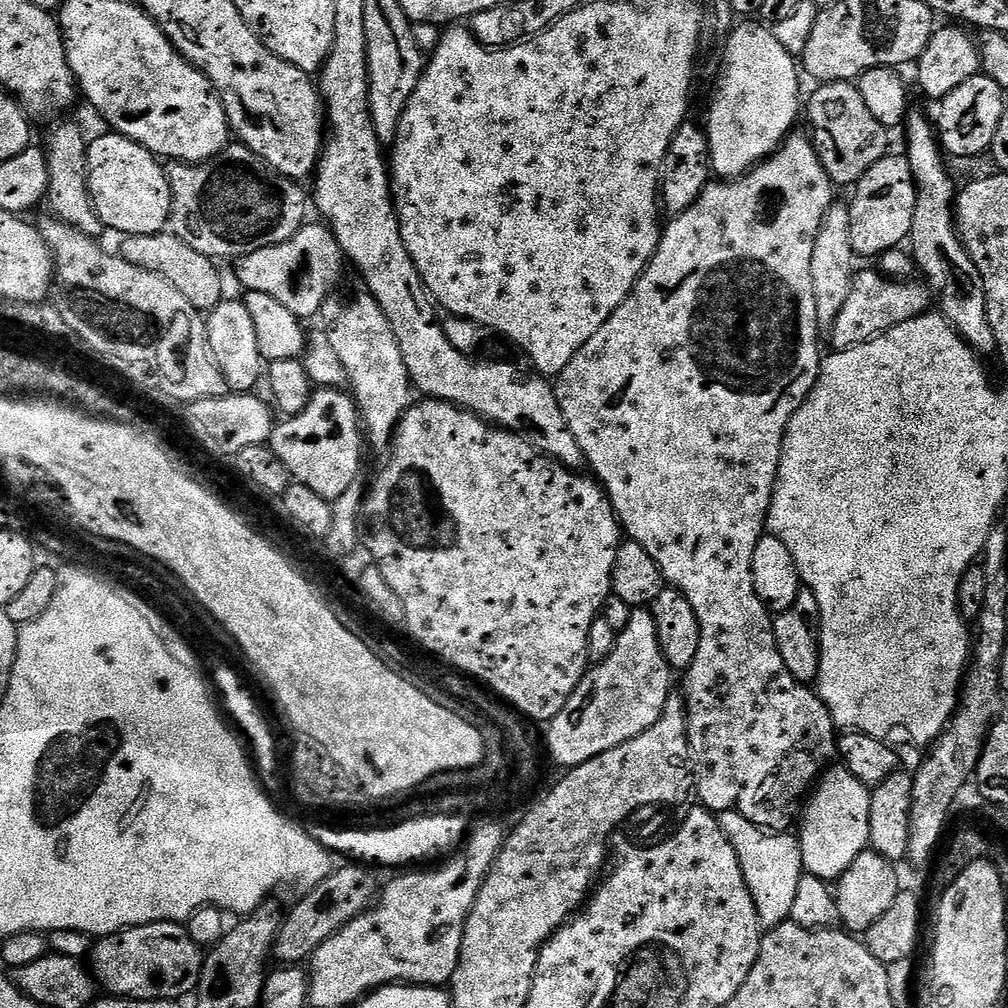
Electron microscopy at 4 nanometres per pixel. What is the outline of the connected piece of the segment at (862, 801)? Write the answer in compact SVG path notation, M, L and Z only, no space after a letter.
M843 766L829 767L815 781L798 820L798 839L807 875L835 882L848 869L850 862L865 852L869 847L871 801L870 789Z

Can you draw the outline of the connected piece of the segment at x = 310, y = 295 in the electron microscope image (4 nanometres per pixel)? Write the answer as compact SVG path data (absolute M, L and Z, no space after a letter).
M308 222L286 242L254 250L248 256L239 257L235 264L241 289L270 294L270 298L274 298L274 302L282 302L290 314L308 322L311 316L319 314L332 287L339 282L346 269L346 257L327 224Z

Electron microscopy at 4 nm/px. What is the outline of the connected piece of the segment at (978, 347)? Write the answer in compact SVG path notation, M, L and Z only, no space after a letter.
M912 110L906 117L902 132L908 135L906 157L917 190L917 205L914 206L910 235L910 255L918 272L921 272L919 275L923 283L928 285L938 305L939 315L951 324L953 330L977 354L988 358L991 352L993 355L997 351L997 347L994 330L990 330L986 286L982 282L982 274L978 274L978 266L974 266L970 254L956 234L958 184L952 181L952 176L948 173L949 161L940 143L938 129L931 119L927 120L922 113Z

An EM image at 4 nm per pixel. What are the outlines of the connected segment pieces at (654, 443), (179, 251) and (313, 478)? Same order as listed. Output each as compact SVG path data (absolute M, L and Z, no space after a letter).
M797 134L789 135L788 139L785 140L768 159L760 161L756 167L744 173L743 176L720 178L715 182L710 182L704 187L700 197L697 198L688 209L679 213L675 218L669 219L672 220L669 224L667 221L667 223L663 225L658 250L650 258L646 270L638 278L638 282L630 290L630 294L622 302L622 306L618 310L614 310L614 314L605 322L602 326L602 330L598 330L598 334L594 334L594 338L590 338L590 342L586 342L586 346L582 346L582 350L578 350L578 354L574 354L574 358L570 358L568 365L560 371L560 375L555 377L554 380L558 406L562 406L562 418L566 418L566 426L570 426L570 434L574 434L578 446L582 446L582 454L584 455L587 467L589 469L592 467L592 469L590 469L591 475L600 481L601 486L604 488L604 493L610 498L610 502L616 511L616 517L620 520L623 535L627 537L631 543L642 546L642 550L646 550L646 554L650 554L650 558L654 558L654 562L659 566L665 581L667 581L671 587L677 588L690 602L690 606L694 606L694 614L698 614L698 626L700 627L698 654L694 654L694 662L690 662L690 666L683 673L684 689L682 689L682 695L684 698L684 709L688 712L688 741L690 742L692 762L694 765L694 788L698 793L698 800L700 796L699 803L713 814L737 812L738 814L742 814L742 818L754 822L759 828L764 829L765 832L774 832L777 834L787 833L789 829L791 829L788 828L791 824L793 827L794 821L798 816L798 805L809 795L814 781L833 763L834 757L838 752L838 729L835 722L832 721L830 710L820 701L819 695L817 695L809 685L798 682L794 678L794 674L790 674L790 670L786 670L786 662L782 662L782 654L778 654L778 646L774 638L774 630L772 629L773 617L770 615L770 610L767 606L758 598L758 594L754 590L754 578L752 577L754 546L758 546L760 537L765 535L766 532L768 511L770 510L772 495L774 494L774 482L776 481L778 466L780 465L780 455L782 454L784 431L790 422L790 418L794 414L794 410L798 410L798 406L802 406L802 402L810 394L810 390L814 386L814 382L820 373L820 361L822 359L822 351L820 352L822 333L818 326L818 302L814 302L814 278L810 278L810 258L814 258L814 242L818 242L818 230L822 230L822 222L826 218L826 210L830 210L830 206L834 202L834 196L832 196L834 185L832 179L826 174L826 170L818 158L816 147L812 145L811 139L809 139L807 135L796 135Z
M171 230L124 236L121 241L118 254L123 260L130 262L130 266L138 266L166 278L166 282L176 287L186 297L186 302L190 302L190 306L194 306L201 314L211 312L226 299L224 276L216 265L219 263L213 257L198 254L198 250L186 246L186 242L182 242L182 238L175 236Z
M336 388L313 391L303 412L281 419L281 424L279 421L273 427L270 439L271 450L278 454L289 477L297 484L310 486L314 494L329 502L340 500L342 494L356 488L356 479L360 476L360 458L366 449L355 399L347 391L344 392Z

